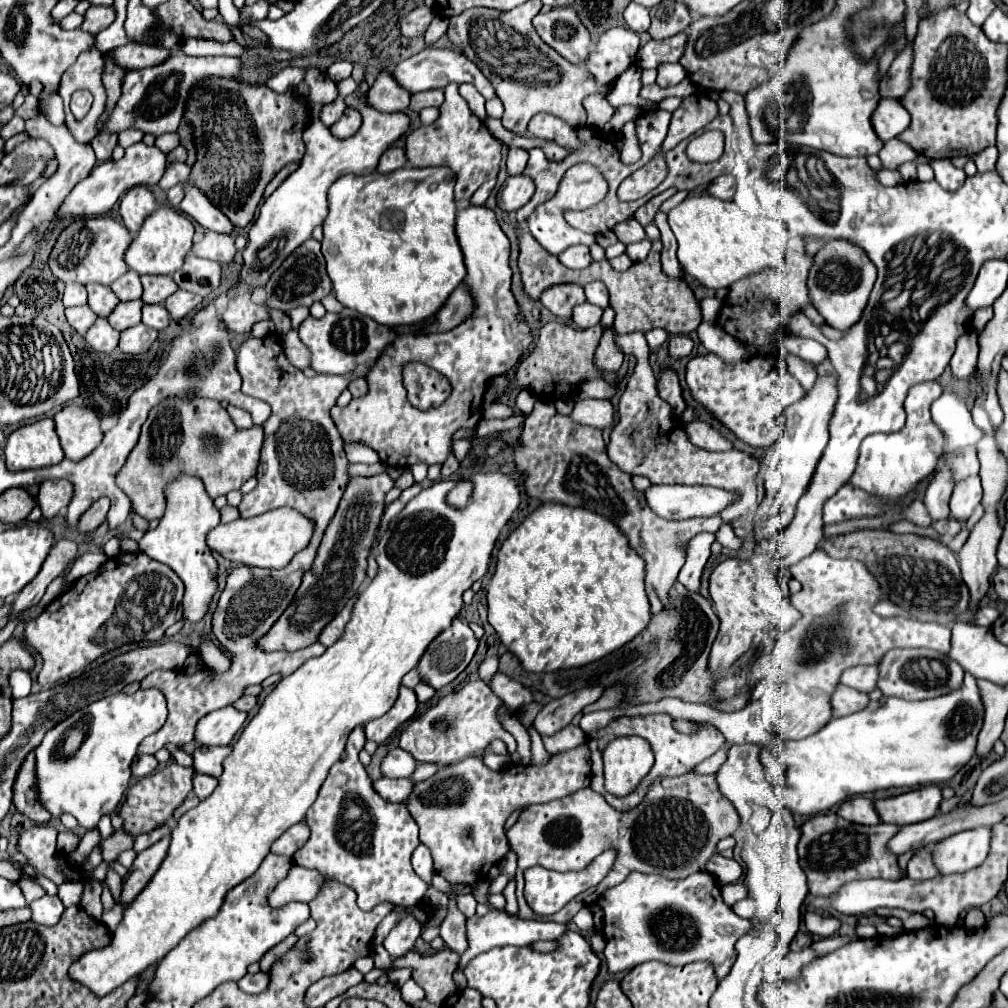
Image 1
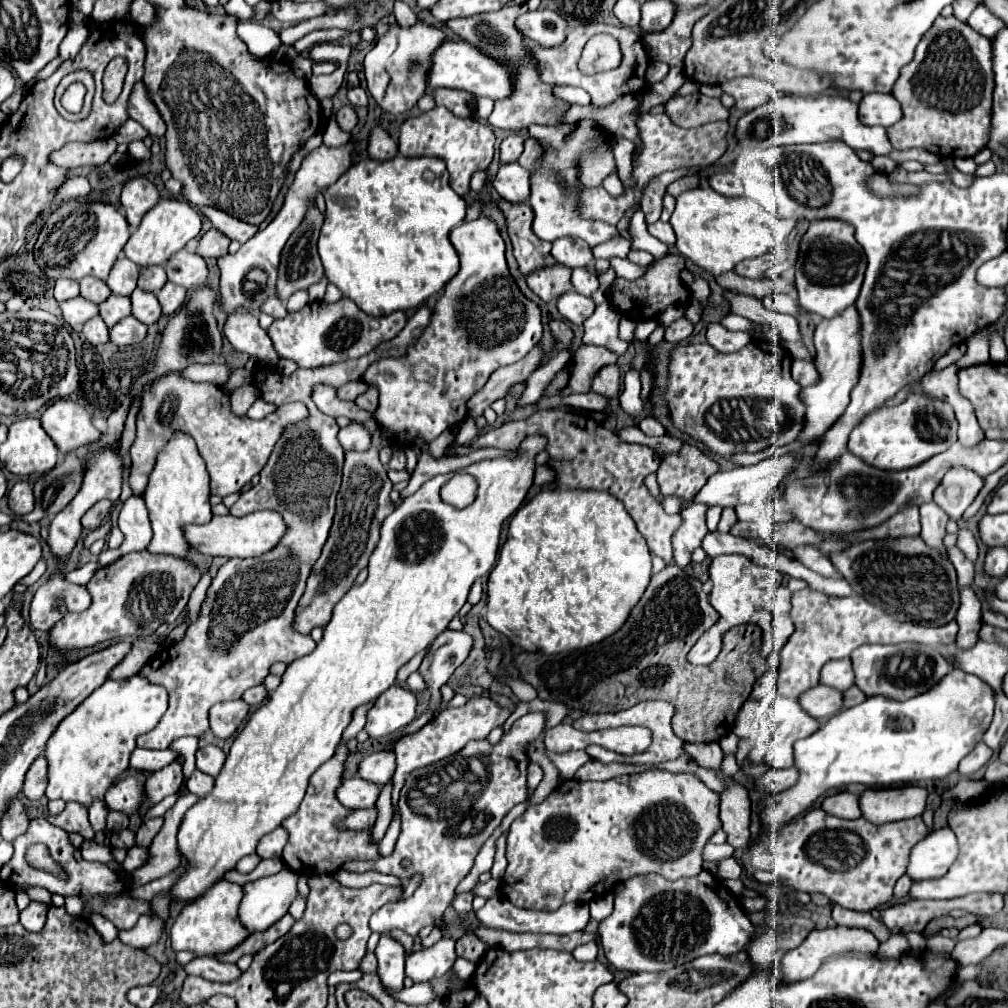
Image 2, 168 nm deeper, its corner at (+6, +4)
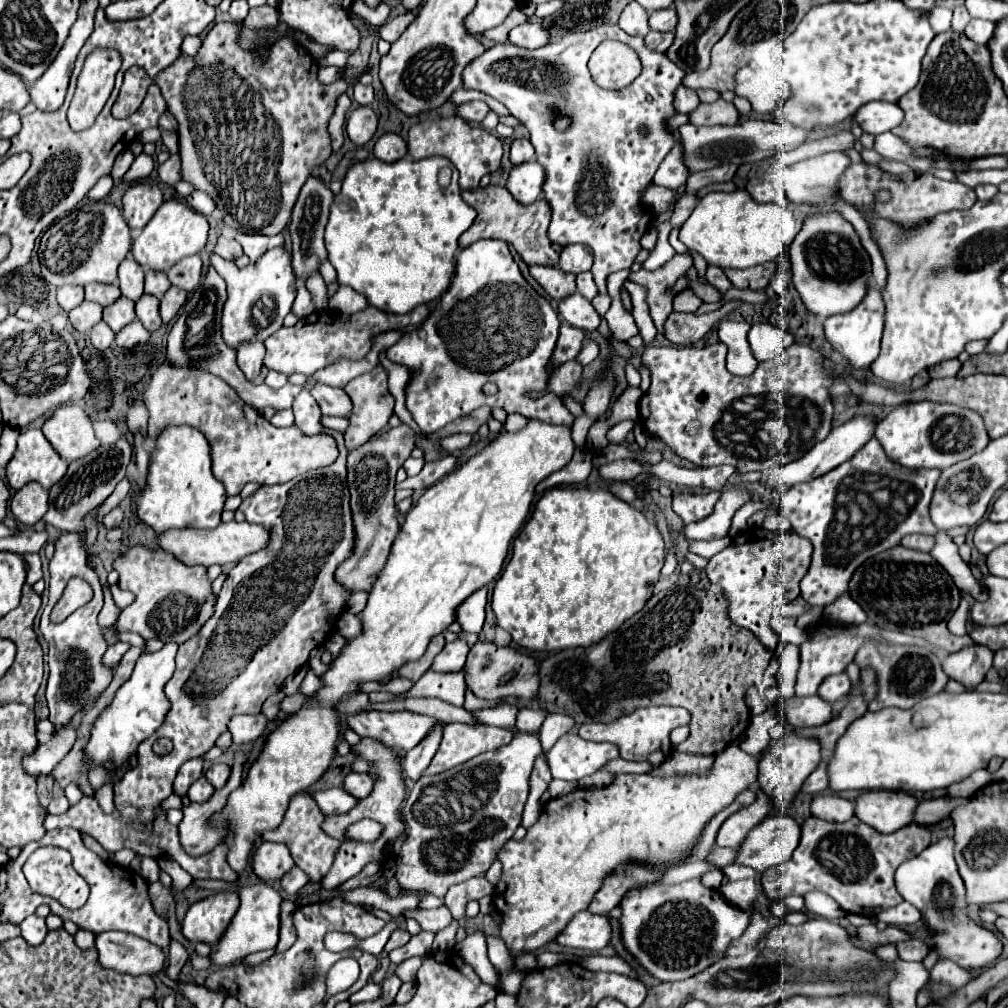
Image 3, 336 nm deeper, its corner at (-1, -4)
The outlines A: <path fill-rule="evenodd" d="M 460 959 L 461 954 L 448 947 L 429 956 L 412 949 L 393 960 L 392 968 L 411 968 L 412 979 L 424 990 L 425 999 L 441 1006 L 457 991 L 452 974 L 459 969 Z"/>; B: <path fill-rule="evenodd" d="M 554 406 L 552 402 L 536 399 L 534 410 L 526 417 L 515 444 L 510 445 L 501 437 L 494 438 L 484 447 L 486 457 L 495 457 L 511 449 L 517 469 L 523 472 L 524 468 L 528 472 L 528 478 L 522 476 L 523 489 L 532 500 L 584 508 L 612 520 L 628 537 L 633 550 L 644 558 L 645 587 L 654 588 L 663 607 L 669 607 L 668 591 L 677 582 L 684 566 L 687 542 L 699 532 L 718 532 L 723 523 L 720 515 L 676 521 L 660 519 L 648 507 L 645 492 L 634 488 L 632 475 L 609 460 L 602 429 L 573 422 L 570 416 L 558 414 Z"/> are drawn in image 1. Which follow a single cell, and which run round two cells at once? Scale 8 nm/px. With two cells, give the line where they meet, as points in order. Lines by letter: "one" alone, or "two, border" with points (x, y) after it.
A: one
B: one

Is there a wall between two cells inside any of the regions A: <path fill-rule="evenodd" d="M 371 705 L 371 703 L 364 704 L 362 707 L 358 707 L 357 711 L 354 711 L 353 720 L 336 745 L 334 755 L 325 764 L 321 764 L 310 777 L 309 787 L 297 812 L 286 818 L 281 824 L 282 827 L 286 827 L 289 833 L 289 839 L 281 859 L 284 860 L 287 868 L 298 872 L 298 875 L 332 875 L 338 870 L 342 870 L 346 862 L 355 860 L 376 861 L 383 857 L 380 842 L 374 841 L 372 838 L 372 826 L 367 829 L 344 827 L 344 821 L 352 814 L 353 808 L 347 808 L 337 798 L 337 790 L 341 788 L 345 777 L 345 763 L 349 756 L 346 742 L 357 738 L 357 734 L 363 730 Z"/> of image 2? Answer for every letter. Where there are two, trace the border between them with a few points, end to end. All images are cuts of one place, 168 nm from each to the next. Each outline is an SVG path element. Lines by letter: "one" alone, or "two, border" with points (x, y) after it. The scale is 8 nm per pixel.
A: one

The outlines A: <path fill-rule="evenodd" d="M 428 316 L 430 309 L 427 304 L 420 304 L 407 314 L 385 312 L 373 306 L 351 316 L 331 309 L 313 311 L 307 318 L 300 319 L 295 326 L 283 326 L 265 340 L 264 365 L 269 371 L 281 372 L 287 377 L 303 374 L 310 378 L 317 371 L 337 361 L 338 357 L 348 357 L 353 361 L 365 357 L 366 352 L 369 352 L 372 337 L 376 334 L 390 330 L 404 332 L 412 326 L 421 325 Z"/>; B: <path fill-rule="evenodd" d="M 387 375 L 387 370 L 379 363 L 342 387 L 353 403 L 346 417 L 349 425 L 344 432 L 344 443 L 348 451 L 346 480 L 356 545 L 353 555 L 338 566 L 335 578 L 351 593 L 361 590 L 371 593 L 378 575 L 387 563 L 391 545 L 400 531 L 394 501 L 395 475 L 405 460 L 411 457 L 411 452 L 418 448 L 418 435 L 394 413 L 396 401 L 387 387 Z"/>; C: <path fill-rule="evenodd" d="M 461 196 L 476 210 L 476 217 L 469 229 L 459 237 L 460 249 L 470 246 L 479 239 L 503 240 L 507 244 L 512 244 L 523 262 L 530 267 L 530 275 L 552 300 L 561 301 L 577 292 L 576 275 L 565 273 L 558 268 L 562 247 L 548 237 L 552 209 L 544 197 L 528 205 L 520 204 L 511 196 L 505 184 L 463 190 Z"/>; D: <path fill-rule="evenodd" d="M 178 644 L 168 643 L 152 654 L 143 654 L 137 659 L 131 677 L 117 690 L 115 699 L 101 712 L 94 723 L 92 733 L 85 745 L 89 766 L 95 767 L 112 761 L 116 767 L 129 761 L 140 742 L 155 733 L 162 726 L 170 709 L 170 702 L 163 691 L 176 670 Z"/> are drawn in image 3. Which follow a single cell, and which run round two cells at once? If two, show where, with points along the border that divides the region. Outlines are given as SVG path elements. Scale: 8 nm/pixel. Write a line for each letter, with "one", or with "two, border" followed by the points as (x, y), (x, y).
A: one
B: two, border (393, 412), (382, 429), (348, 451)
C: two, border (530, 267), (535, 263), (557, 267)
D: one

